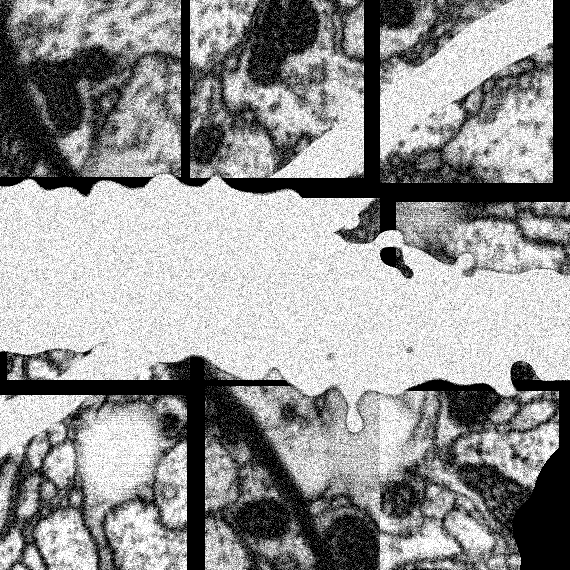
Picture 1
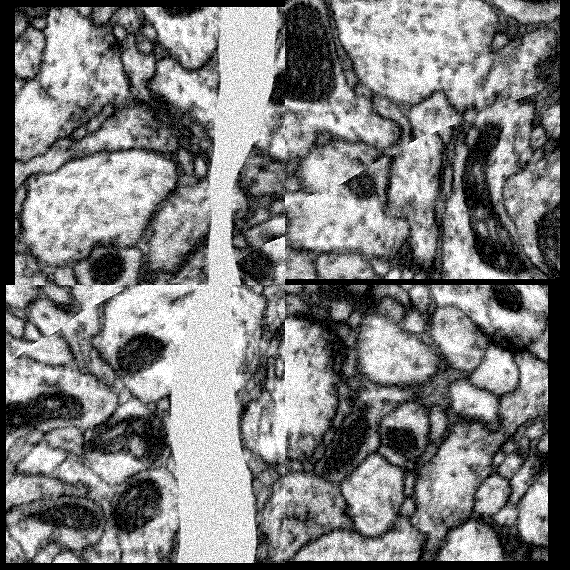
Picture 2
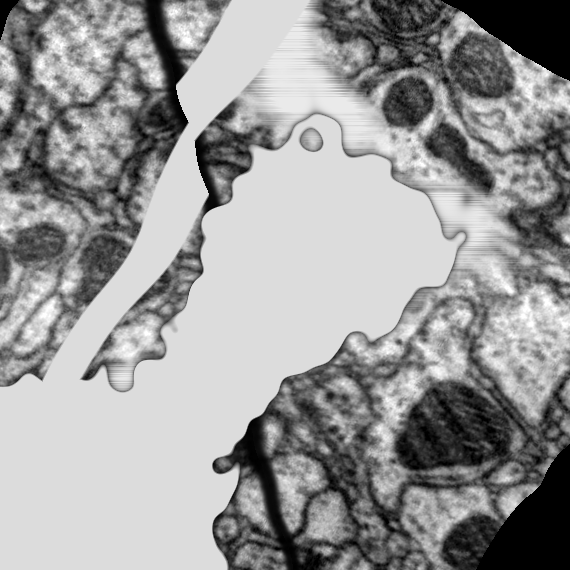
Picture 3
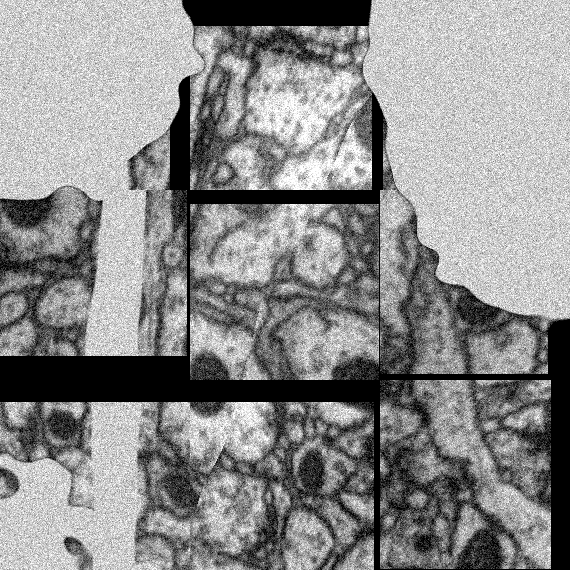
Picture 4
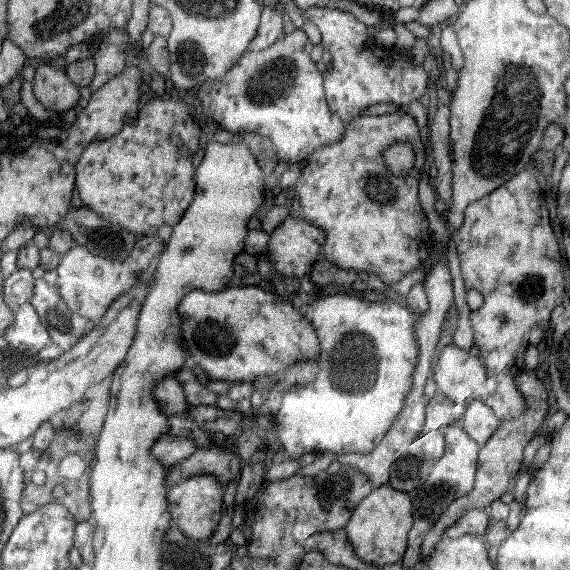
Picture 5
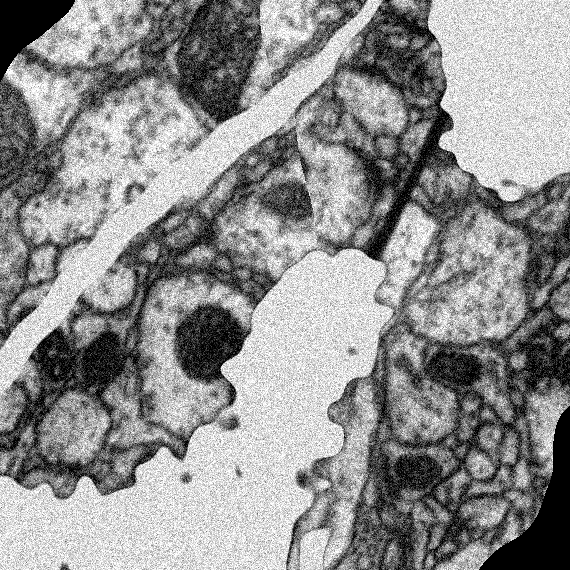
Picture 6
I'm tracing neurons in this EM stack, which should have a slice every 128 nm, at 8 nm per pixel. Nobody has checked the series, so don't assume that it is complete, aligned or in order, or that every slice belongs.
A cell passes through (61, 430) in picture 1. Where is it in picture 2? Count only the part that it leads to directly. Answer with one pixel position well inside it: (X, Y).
(511, 465)

